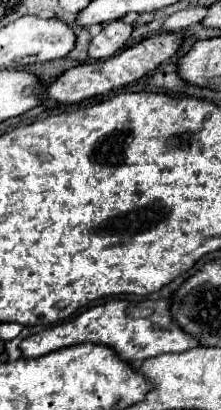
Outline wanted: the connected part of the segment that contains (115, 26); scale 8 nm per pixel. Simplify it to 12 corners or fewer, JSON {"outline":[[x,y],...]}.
{"outline":[[103,25],[89,43],[89,59],[107,59],[125,47],[131,25]]}

